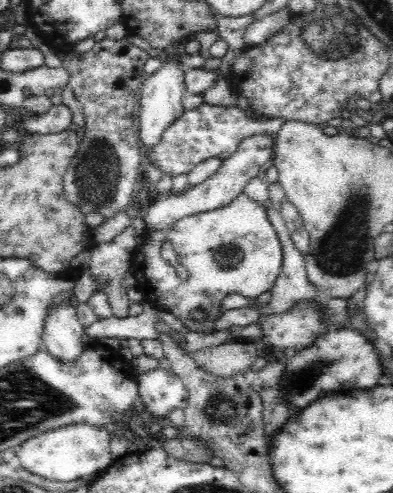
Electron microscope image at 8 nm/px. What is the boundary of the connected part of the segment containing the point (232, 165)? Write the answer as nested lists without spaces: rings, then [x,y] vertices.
[[[257,134],[245,138],[236,149],[236,152],[221,162],[220,167],[211,177],[197,185],[191,185],[181,193],[169,193],[169,196],[155,198],[150,207],[141,215],[141,222],[145,224],[147,233],[163,231],[173,227],[179,220],[201,212],[224,208],[234,199],[244,193],[247,182],[260,175],[260,166],[271,158],[273,152],[273,136]]]

